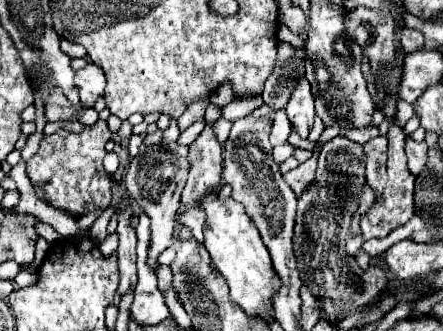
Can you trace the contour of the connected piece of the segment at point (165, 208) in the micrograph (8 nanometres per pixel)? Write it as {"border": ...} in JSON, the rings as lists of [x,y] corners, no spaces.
{"border":[[[176,142],[172,144],[156,144],[156,146],[140,146],[140,152],[130,160],[128,172],[126,172],[126,190],[128,198],[132,198],[140,208],[146,210],[152,224],[152,236],[150,236],[150,248],[148,248],[148,260],[146,264],[152,268],[152,272],[158,272],[158,256],[172,246],[174,242],[174,226],[176,216],[180,208],[180,192],[186,182],[188,174],[188,162],[186,162],[186,150],[188,146],[180,146]]]}

